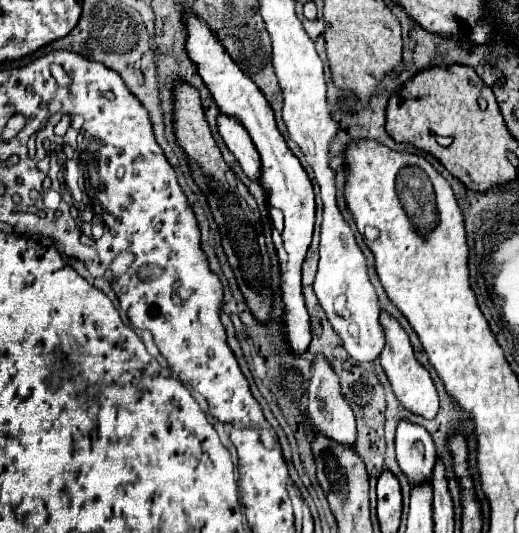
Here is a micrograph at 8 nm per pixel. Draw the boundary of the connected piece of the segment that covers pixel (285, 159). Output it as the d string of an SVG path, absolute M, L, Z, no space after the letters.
M193 16L187 18L187 54L197 64L197 70L201 74L203 82L207 84L209 92L213 94L219 110L225 112L229 118L239 120L243 124L243 128L247 130L247 134L251 136L253 144L261 156L261 164L263 164L261 186L267 194L269 206L279 208L283 212L283 218L285 218L283 230L281 232L273 230L273 242L275 242L275 250L279 254L281 274L283 274L283 280L281 280L281 292L283 292L283 300L285 300L283 322L285 322L287 340L289 340L293 352L301 354L307 350L307 346L311 342L309 314L307 314L303 294L301 294L301 264L303 264L305 252L311 244L311 234L313 234L313 224L315 224L313 186L309 182L307 172L299 164L297 156L287 148L285 138L277 130L273 108L269 106L269 102L265 100L261 90L255 86L255 82L249 76L245 76L237 68L237 64L229 58L225 48L221 48L219 40L215 40L215 36L209 32L209 28L205 28L205 24L201 24Z

